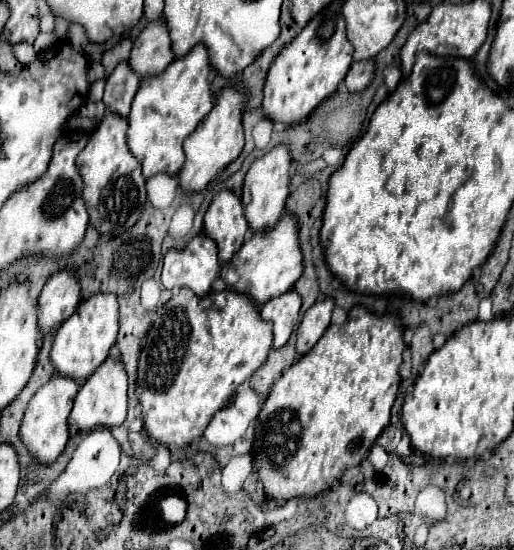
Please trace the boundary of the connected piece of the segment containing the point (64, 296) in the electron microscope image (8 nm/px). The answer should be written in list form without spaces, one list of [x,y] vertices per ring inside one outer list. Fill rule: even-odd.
[[[62,270],[54,274],[38,298],[38,328],[48,334],[64,320],[68,320],[80,304],[78,278],[74,272]]]

